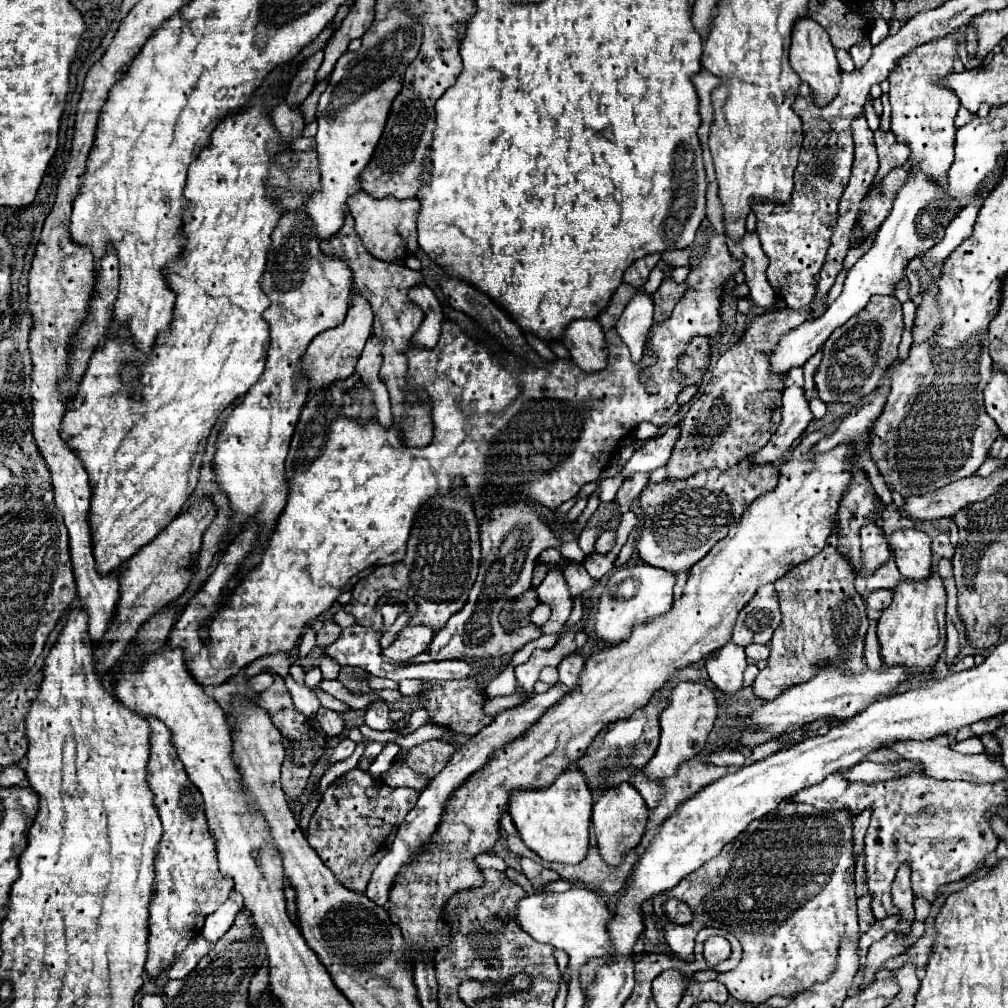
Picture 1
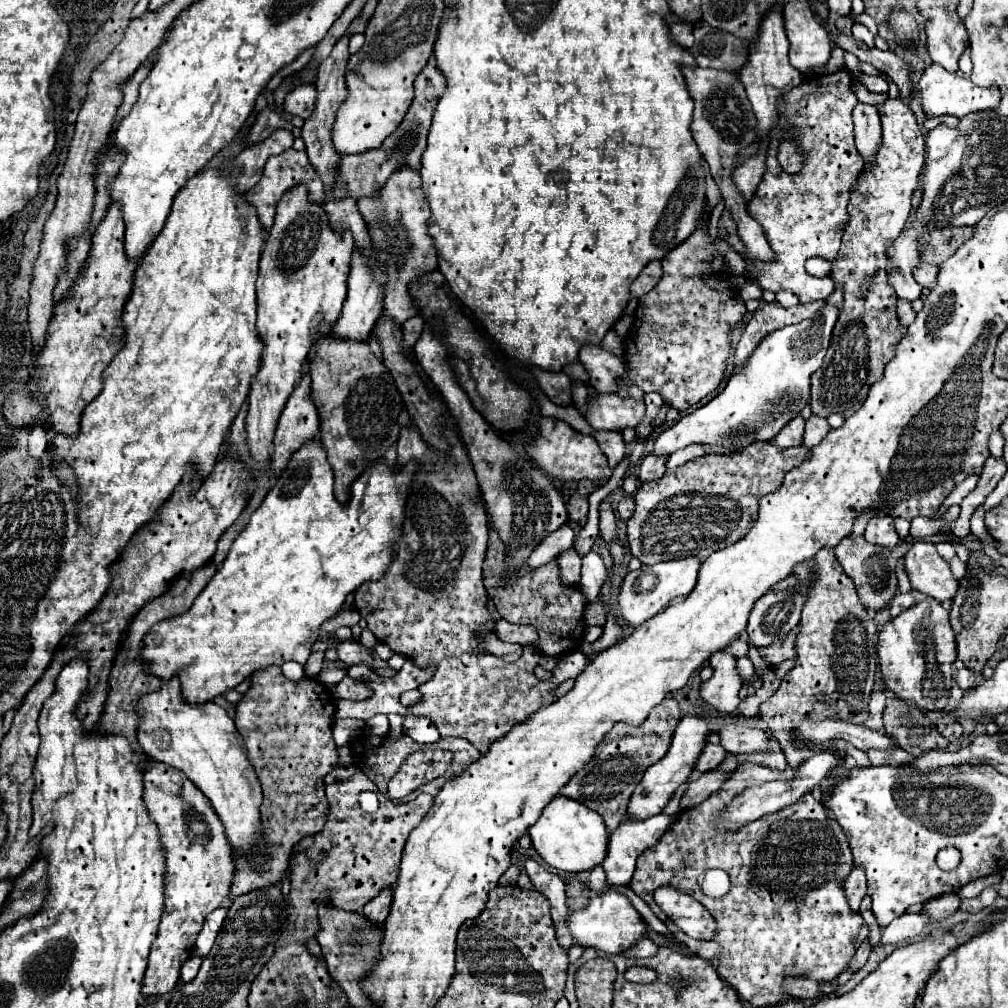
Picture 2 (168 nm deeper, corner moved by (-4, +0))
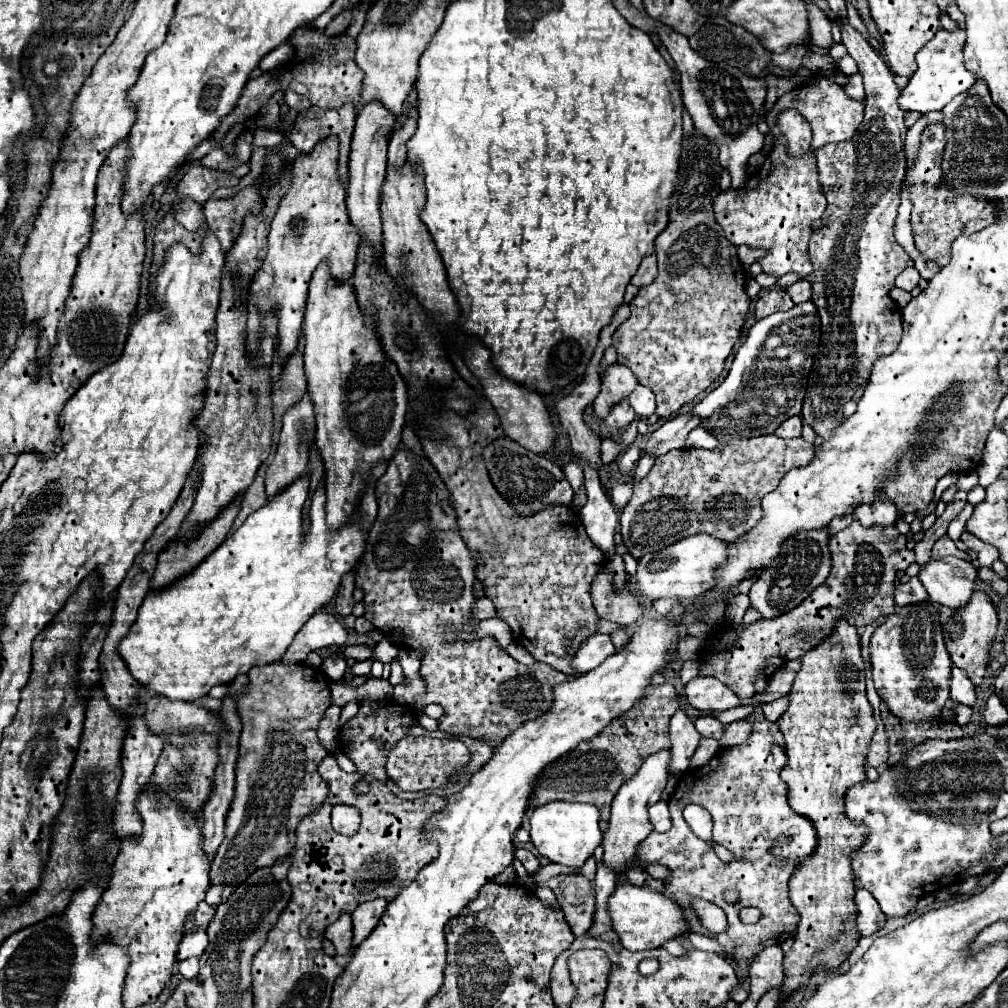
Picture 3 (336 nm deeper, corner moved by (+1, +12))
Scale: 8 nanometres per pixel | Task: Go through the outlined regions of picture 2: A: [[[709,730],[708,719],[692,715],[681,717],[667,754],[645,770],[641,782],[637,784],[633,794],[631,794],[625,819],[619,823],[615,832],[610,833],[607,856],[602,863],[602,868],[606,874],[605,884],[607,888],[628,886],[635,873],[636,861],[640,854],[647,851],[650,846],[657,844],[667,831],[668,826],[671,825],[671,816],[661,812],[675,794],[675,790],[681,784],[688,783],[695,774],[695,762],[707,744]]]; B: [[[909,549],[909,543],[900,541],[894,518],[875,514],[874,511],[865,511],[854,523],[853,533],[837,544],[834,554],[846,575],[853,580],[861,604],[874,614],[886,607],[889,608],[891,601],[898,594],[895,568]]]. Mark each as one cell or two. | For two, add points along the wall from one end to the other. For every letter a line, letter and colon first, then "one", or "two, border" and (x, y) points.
A: two, border (661, 814), (651, 815), (641, 820), (633, 819), (630, 816), (626, 817)
B: two, border (875, 514), (863, 528), (863, 536), (869, 542), (889, 548), (901, 542)

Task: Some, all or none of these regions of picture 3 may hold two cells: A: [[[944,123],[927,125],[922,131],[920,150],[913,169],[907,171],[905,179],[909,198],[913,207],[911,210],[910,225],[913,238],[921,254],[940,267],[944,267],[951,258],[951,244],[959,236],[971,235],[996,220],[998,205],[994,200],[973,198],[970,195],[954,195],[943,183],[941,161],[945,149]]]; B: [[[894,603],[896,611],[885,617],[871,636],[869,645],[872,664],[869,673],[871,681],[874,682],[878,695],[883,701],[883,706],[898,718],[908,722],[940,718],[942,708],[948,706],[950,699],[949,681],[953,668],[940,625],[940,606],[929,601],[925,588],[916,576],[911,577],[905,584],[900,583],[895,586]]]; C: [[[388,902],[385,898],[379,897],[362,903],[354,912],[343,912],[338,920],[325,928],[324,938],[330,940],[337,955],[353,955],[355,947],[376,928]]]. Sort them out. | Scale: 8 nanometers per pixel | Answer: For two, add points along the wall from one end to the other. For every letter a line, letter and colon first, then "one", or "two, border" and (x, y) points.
A: one
B: two, border (928, 601), (923, 600), (896, 607)
C: two, border (351, 913), (352, 943), (355, 946)

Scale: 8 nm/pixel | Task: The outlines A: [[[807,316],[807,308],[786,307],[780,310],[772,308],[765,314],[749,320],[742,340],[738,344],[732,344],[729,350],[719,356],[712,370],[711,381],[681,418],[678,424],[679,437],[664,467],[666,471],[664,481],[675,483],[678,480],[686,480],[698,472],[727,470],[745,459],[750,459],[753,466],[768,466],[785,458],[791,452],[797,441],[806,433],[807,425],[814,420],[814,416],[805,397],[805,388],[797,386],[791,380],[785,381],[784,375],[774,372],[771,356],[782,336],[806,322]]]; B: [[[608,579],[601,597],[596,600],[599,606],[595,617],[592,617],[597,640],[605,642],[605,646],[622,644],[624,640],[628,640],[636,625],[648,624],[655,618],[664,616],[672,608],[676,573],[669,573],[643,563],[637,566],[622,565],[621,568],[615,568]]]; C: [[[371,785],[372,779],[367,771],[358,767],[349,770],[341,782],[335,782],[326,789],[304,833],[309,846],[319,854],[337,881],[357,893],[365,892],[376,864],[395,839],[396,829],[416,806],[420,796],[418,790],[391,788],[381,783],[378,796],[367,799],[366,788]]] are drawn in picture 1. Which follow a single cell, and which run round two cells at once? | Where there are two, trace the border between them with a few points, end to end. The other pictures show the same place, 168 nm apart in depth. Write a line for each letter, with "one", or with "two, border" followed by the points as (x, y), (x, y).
A: two, border (785, 381), (781, 393), (780, 423), (768, 440), (750, 459)
B: one
C: one

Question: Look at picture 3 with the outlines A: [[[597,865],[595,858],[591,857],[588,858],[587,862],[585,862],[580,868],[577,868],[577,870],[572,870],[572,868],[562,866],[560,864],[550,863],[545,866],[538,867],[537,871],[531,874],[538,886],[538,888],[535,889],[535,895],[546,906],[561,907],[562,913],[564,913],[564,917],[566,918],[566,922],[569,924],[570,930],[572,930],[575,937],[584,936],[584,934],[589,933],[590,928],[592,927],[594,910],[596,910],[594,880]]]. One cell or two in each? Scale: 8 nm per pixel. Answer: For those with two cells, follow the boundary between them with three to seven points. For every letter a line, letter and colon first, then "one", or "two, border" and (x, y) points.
A: two, border (538, 887), (547, 886), (553, 892), (560, 906)

